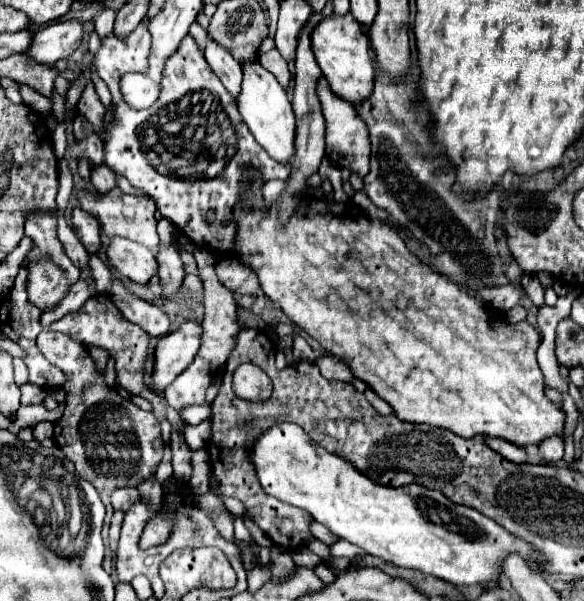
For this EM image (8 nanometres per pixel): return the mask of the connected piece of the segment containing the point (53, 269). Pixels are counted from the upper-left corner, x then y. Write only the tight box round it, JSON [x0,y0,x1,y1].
[27,261,69,311]

